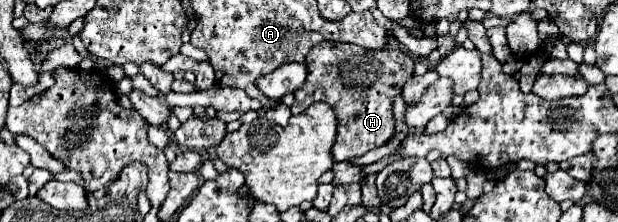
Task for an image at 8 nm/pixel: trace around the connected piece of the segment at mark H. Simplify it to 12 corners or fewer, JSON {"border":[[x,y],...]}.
{"border":[[321,41],[293,113],[325,101],[335,161],[385,145],[415,61]]}

